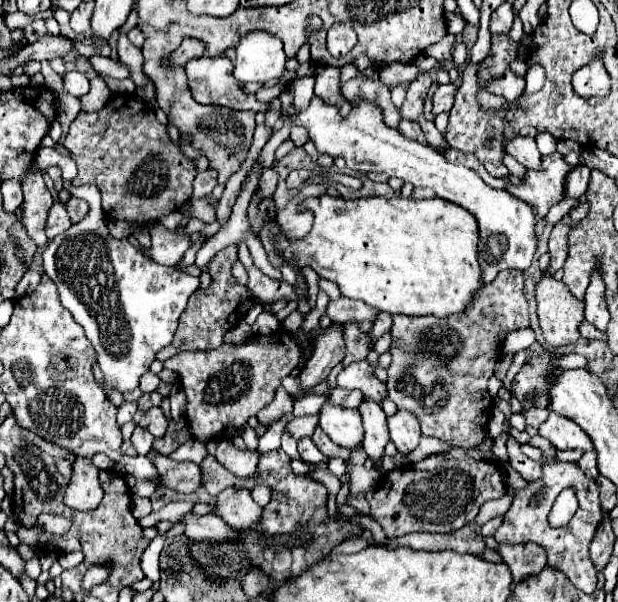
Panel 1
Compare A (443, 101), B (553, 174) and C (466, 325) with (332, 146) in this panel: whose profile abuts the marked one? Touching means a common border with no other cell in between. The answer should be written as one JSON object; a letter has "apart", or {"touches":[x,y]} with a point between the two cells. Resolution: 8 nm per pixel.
{"A":"apart","B":{"touches":[525,203]},"C":{"touches":[501,271]}}

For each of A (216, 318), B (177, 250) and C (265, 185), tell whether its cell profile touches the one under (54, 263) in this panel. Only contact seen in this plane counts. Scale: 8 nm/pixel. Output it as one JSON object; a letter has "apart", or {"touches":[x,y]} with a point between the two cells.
{"A":{"touches":[177,323]},"B":{"touches":[159,263]},"C":"apart"}

